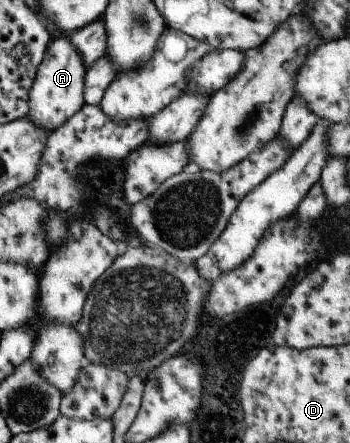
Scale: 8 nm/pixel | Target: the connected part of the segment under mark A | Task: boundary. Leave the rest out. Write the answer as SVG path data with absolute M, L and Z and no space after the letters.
M60 37L46 47L42 63L38 67L33 85L28 93L28 119L42 132L54 132L62 128L82 107L84 75L86 67L73 49L69 37Z

